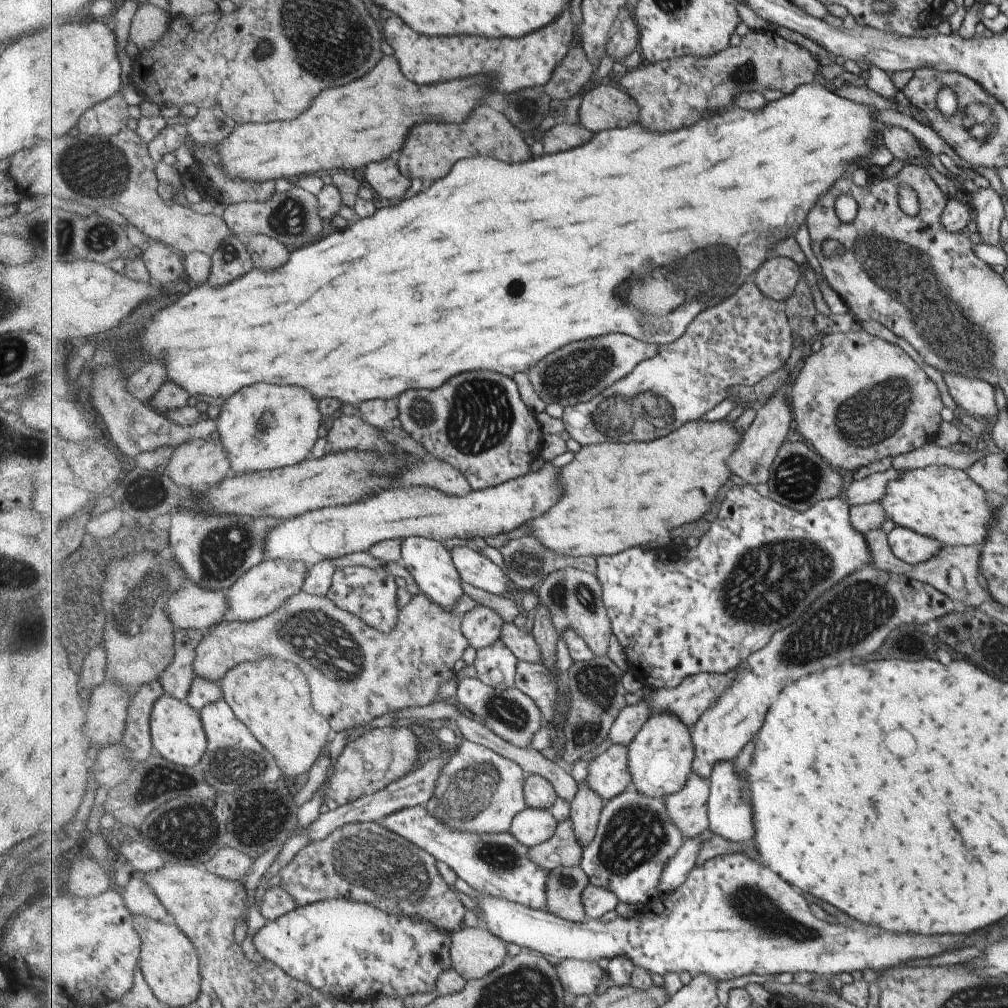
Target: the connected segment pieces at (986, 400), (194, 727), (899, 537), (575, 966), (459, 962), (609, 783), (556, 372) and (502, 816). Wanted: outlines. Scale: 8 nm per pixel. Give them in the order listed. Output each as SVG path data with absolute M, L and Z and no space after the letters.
M941 373L949 396L958 409L976 419L996 416L993 388L982 379L965 377L958 373Z
M165 693L153 708L150 728L154 748L166 760L182 767L200 767L201 760L208 750L208 736L205 733L200 712L194 710L187 701L175 699L172 695Z
M894 527L887 534L887 544L895 558L909 565L927 561L943 546L931 538L900 527Z
M568 959L557 965L558 978L565 992L576 996L593 995L597 986L601 984L603 976L610 979L608 970L603 970L599 964L592 961Z
M462 926L451 938L452 968L468 982L493 973L509 957L507 942L489 929Z
M611 745L603 754L591 760L584 782L605 802L632 788L628 746Z
M626 333L611 334L587 342L575 342L557 350L545 362L529 372L529 378L538 397L546 404L558 404L562 408L573 407L581 402L590 402L616 381L629 375L641 362L655 358L660 346L635 339Z
M461 739L458 749L452 754L452 760L441 770L436 783L436 792L432 800L425 805L426 810L447 823L453 831L466 831L474 834L502 834L511 829L517 814L525 811L527 804L524 798L524 783L527 775L523 768L496 754L485 746Z

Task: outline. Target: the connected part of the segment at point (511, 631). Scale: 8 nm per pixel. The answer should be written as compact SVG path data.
M503 623L500 640L517 656L519 661L541 663L542 655L531 633L526 634L513 623Z

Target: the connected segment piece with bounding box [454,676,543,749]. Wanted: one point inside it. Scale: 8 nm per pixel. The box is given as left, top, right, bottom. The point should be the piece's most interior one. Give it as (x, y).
(511, 714)

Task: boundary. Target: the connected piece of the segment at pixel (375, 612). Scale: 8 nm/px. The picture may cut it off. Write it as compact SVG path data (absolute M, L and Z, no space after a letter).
M347 566L338 569L327 596L341 609L363 618L372 628L383 633L391 633L399 621L397 592L397 582L385 568L379 566L372 570L365 566Z

